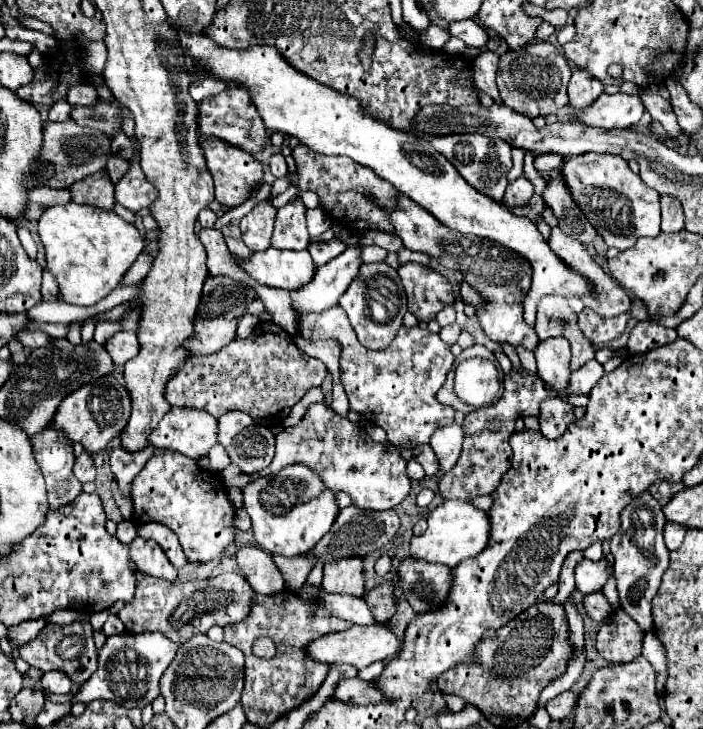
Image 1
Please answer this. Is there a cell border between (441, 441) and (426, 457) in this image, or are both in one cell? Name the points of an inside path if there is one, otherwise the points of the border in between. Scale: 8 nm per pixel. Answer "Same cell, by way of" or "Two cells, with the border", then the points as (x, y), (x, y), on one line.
Two cells, with the border (430, 444), (431, 449), (433, 449), (435, 455), (437, 456), (437, 459), (439, 460), (439, 475)

